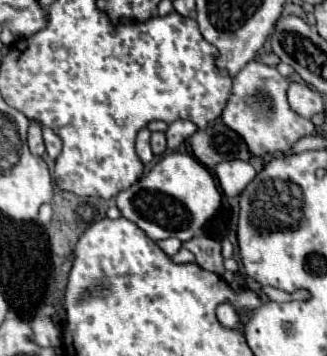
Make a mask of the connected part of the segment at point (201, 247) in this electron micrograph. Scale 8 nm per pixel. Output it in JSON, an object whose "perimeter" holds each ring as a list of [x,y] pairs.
{"perimeter":[[[196,235],[190,241],[186,241],[184,247],[194,253],[196,263],[202,269],[212,271],[216,275],[224,275],[224,265],[222,265],[222,255],[220,255],[220,243],[218,241],[210,239],[206,235]]]}

